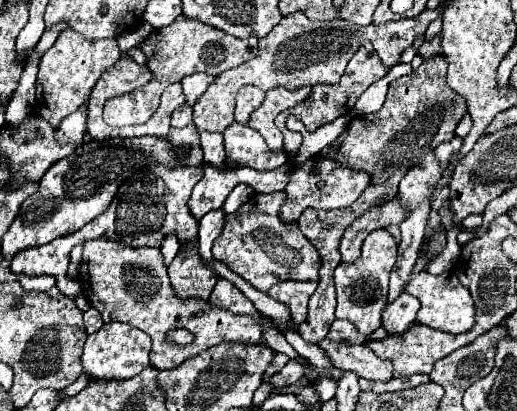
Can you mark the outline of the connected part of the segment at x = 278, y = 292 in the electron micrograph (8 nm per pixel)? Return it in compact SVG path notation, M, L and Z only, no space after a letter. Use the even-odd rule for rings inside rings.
M283 281L269 289L269 297L287 303L291 307L293 323L299 325L305 319L303 313L307 313L307 301L313 295L315 287L315 281Z

